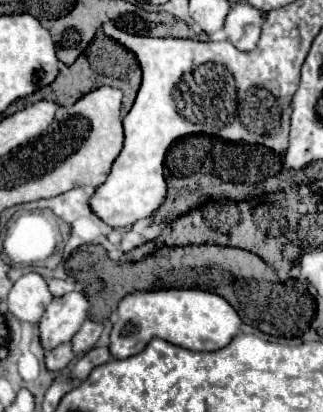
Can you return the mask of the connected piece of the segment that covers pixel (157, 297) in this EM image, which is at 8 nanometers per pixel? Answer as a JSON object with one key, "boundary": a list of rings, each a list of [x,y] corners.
{"boundary":[[[187,288],[133,292],[119,302],[117,318],[109,336],[109,352],[113,358],[129,358],[139,354],[151,338],[161,338],[169,344],[195,352],[211,352],[227,346],[239,332],[239,326],[241,318],[233,306],[213,292]]]}

